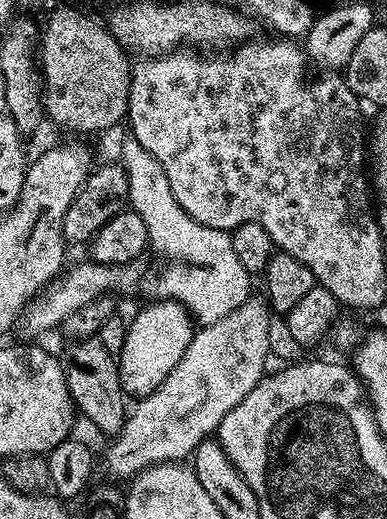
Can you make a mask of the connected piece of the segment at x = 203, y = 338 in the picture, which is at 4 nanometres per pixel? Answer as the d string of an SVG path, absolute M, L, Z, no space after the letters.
M249 299L230 311L230 315L222 315L222 319L197 328L180 362L154 392L131 406L122 431L111 438L112 446L104 457L104 465L112 476L109 478L131 479L151 465L180 463L191 458L198 443L209 440L219 430L222 419L265 376L264 364L272 341L271 319L263 300Z

